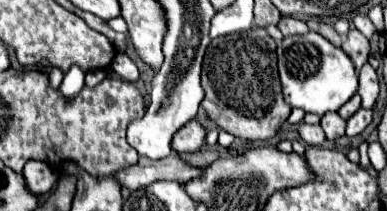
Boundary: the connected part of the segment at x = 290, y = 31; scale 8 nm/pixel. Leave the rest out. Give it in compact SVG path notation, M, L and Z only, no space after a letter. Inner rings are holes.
M283 16L277 24L277 28L283 32L283 36L293 36L293 34L307 34L309 28L303 20L299 18L291 18L291 16Z

